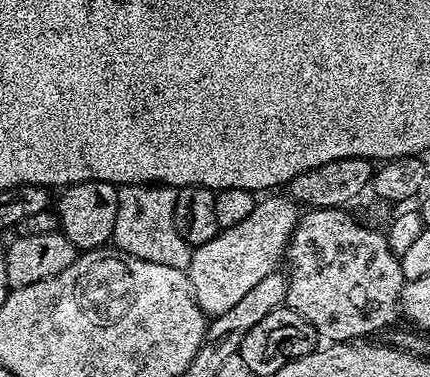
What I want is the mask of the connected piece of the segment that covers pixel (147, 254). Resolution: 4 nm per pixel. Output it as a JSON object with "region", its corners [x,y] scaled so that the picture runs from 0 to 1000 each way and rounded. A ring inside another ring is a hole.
{"region":[[[384,488],[284,491],[272,536],[265,655],[337,695],[365,695],[374,706],[435,716],[449,658],[430,642],[430,631],[421,631],[421,621],[412,621],[412,599],[402,589],[407,515],[409,501]]]}

